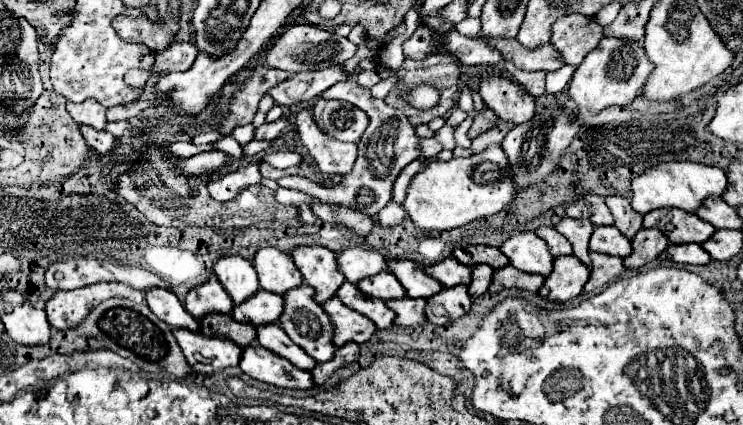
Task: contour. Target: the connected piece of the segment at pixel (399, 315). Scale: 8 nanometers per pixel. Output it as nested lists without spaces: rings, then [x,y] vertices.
[[[402,297],[386,301],[386,305],[396,313],[396,325],[400,327],[422,327],[428,323],[428,319],[424,319],[426,299]]]

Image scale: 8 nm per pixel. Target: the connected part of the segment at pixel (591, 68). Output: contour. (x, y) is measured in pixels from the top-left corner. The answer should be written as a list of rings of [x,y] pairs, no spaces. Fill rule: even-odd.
[[[604,37],[594,51],[586,55],[586,59],[578,65],[570,85],[568,97],[574,101],[578,109],[588,109],[592,113],[600,113],[606,107],[628,107],[646,85],[646,79],[652,73],[652,63],[648,61],[644,47],[634,41]]]

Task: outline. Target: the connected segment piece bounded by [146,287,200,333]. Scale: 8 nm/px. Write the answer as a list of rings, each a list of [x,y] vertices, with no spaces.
[[[154,287],[146,291],[146,303],[152,309],[152,313],[164,323],[168,323],[170,327],[182,327],[200,333],[200,323],[192,319],[192,315],[188,315],[188,311],[180,303],[180,299],[176,299],[174,293]]]

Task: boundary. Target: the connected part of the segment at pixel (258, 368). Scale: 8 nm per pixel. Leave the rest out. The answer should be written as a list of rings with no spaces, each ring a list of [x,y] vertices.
[[[254,343],[242,349],[240,369],[256,381],[270,383],[284,389],[314,389],[316,387],[316,383],[312,383],[310,371],[296,369],[290,361],[264,349],[260,343]]]

